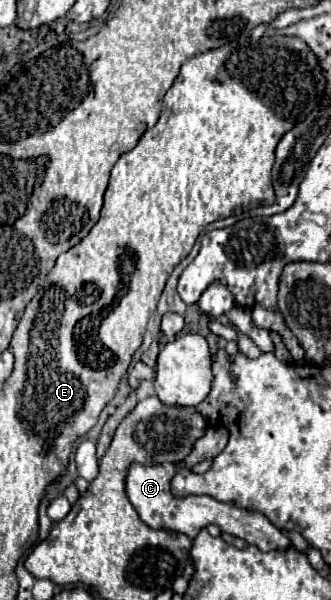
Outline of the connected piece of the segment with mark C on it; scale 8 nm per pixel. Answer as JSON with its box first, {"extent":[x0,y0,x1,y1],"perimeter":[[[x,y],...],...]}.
{"extent":[127,463,291,551],"perimeter":[[[133,463],[129,469],[129,475],[127,475],[129,501],[133,503],[141,521],[147,523],[149,527],[185,533],[187,537],[195,539],[201,529],[205,529],[209,523],[215,523],[225,533],[241,537],[247,543],[257,545],[261,551],[271,551],[271,549],[283,551],[283,549],[291,547],[291,541],[287,539],[287,535],[283,531],[279,531],[277,527],[273,527],[269,523],[269,519],[263,517],[261,513],[249,513],[245,509],[231,507],[229,503],[221,503],[221,501],[207,497],[207,495],[201,495],[201,497],[191,495],[185,499],[175,497],[171,493],[171,479],[175,473],[177,473],[177,469],[171,463],[161,463],[161,465],[137,465],[137,463]]]}

